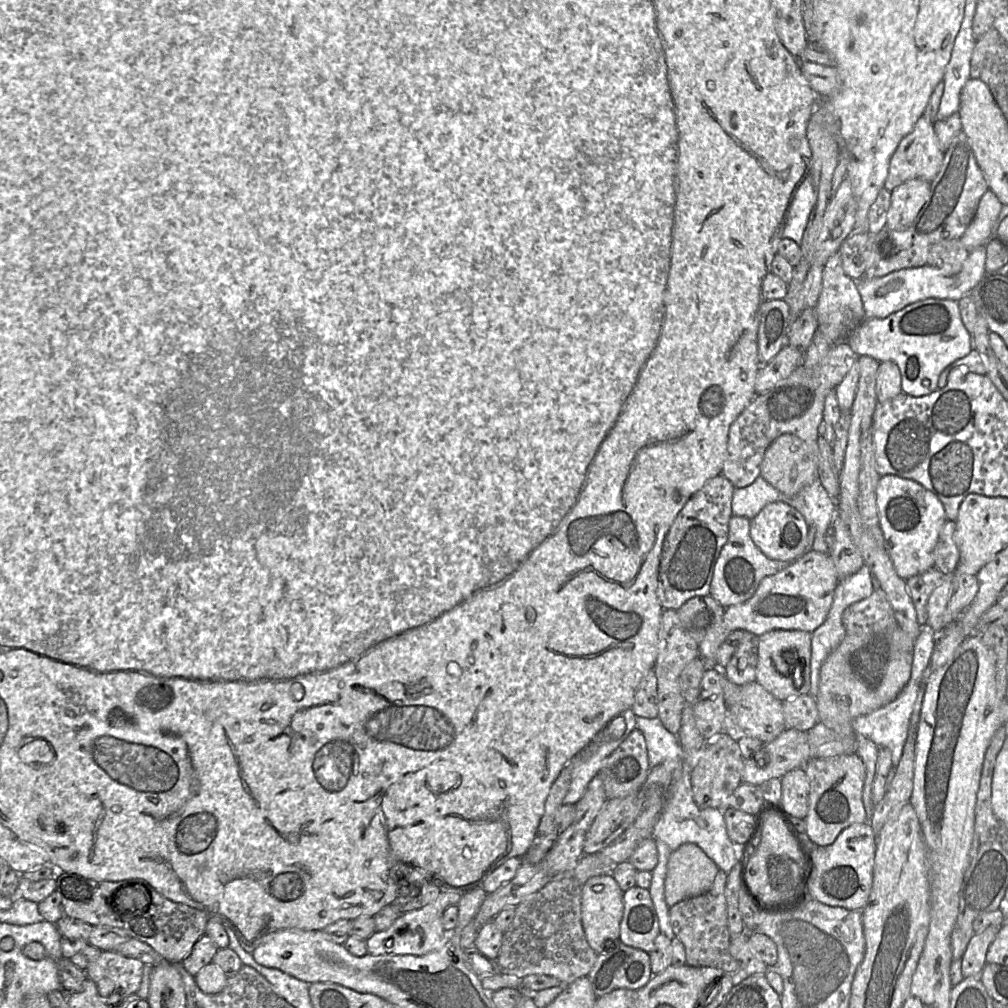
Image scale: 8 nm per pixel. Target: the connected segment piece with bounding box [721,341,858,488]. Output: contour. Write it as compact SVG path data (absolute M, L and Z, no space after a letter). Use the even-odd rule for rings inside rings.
M846 341L839 342L831 347L817 366L806 368L800 364L786 379L756 395L729 428L727 456L721 474L735 488L746 487L760 476L764 454L780 435L790 433L804 441L816 441L818 427L823 420L825 398L843 380L857 357Z

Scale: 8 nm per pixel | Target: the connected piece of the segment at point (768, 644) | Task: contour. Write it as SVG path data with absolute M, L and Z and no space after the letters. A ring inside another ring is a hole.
M775 629L759 636L756 682L780 701L792 699L810 690L812 633L802 630ZM793 674L802 674L802 686L797 688Z

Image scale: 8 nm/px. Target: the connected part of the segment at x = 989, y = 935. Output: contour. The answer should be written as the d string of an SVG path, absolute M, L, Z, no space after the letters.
M990 925L982 932L974 933L961 958L961 971L964 978L978 976L986 964L986 954L994 941L999 926Z

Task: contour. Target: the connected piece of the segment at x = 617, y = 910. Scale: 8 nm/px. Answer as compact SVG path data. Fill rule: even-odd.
M612 874L594 876L582 884L582 925L590 947L597 954L607 941L619 939L623 894Z

